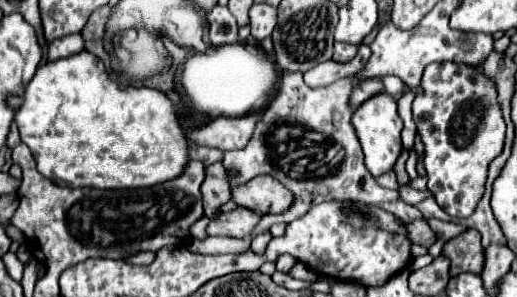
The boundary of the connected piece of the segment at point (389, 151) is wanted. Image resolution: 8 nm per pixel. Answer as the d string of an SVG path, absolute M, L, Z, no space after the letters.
M380 92L380 94L368 98L352 114L352 126L356 130L358 142L364 152L364 164L372 172L372 176L380 176L382 172L392 170L392 166L400 154L400 148L402 148L402 140L400 140L402 120L396 112L396 100L388 92Z

